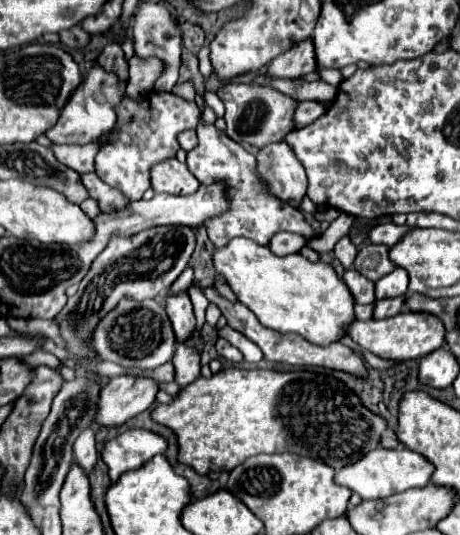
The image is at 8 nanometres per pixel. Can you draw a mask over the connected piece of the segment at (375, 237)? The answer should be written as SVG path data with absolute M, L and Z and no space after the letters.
M380 223L378 227L374 227L368 235L370 243L384 243L388 247L394 247L394 243L398 243L398 239L402 239L402 235L410 233L412 227L406 225L396 225L396 223Z

